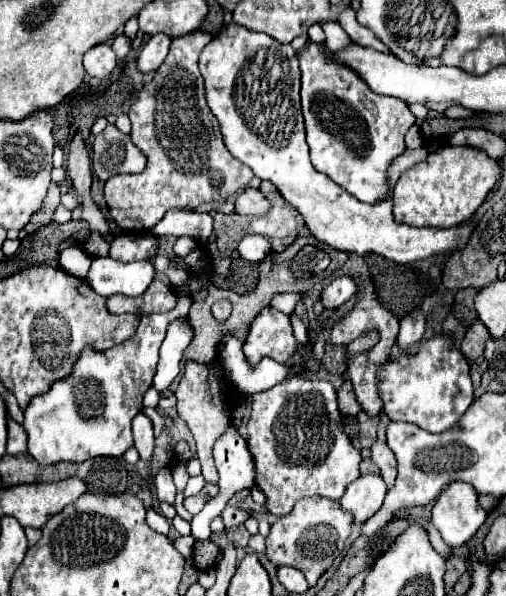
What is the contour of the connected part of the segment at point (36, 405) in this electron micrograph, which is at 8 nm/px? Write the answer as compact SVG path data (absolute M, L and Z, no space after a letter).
M180 294L176 298L176 306L170 312L140 316L140 326L138 326L136 334L130 336L120 346L114 346L110 350L100 352L88 344L80 352L72 372L66 378L56 380L46 394L34 396L30 400L30 404L26 406L22 426L28 434L28 454L34 456L42 464L84 462L84 460L96 458L96 456L122 456L132 446L130 424L132 424L132 418L142 410L144 392L152 386L152 378L156 374L156 364L158 364L158 350L164 342L166 328L168 328L170 320L186 316L190 304L192 304L192 300Z

